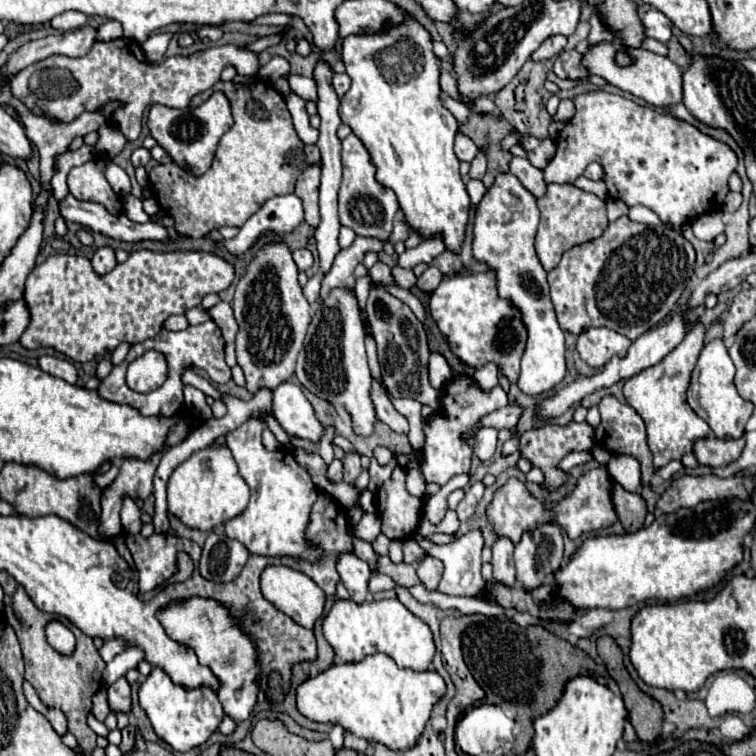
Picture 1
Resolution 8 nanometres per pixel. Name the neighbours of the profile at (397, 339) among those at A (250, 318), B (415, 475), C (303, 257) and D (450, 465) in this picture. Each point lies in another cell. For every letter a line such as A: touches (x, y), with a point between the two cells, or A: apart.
A: apart
B: apart
C: apart
D: touches (439, 399)

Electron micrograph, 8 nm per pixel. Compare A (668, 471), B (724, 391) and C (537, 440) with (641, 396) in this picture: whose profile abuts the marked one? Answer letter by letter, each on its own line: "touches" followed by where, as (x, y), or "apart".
A: touches (667, 463)
B: touches (686, 395)
C: apart

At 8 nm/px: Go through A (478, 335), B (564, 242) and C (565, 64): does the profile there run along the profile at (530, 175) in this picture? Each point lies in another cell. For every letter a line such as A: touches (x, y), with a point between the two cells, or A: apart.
A: apart
B: touches (545, 192)
C: apart

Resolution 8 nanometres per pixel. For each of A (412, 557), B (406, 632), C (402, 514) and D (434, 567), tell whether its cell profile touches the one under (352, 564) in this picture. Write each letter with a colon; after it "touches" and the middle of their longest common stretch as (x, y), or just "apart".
A: apart
B: touches (356, 601)
C: apart
D: apart

